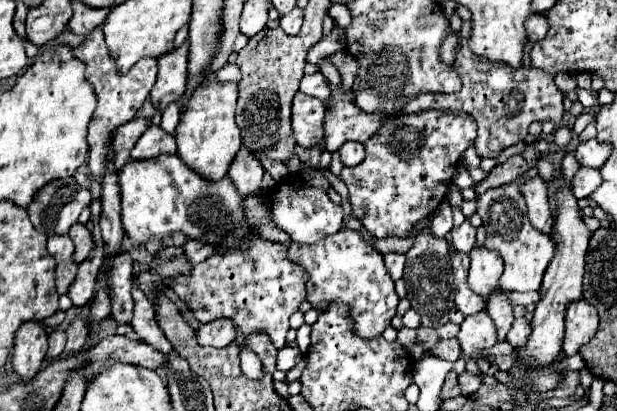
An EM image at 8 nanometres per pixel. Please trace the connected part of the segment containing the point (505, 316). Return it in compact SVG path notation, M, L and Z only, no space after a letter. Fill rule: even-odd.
M499 290L495 292L489 300L487 300L487 306L485 306L487 314L491 316L495 328L497 328L497 340L503 342L507 332L511 330L511 324L513 324L513 308L511 304L507 302L505 294Z

